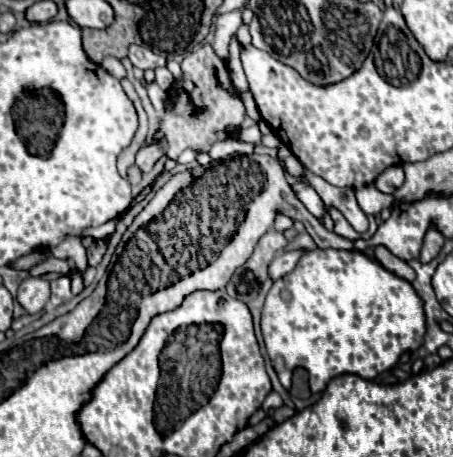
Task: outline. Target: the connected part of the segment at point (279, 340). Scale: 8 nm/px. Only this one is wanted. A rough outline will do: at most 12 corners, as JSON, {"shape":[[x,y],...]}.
{"shape":[[315,248],[273,282],[261,332],[289,390],[373,380],[425,336],[411,282]]}

